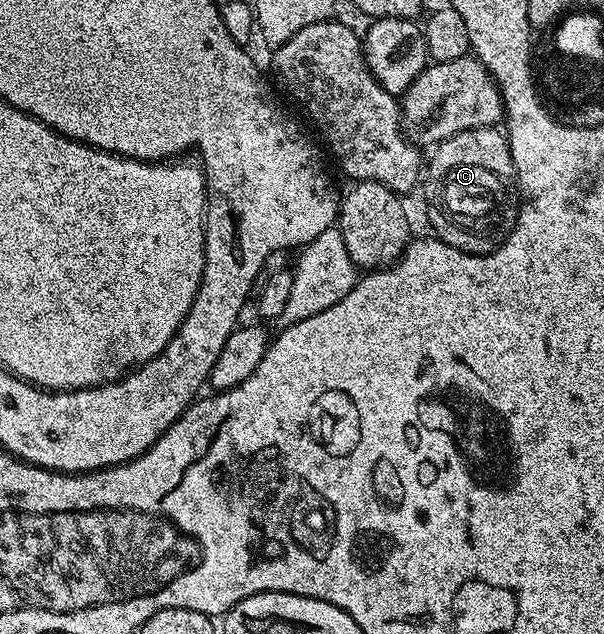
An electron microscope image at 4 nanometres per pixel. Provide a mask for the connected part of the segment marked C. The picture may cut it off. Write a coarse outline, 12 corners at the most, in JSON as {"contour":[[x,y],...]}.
{"contour":[[503,130],[435,144],[422,179],[435,238],[487,255],[520,196]]}

